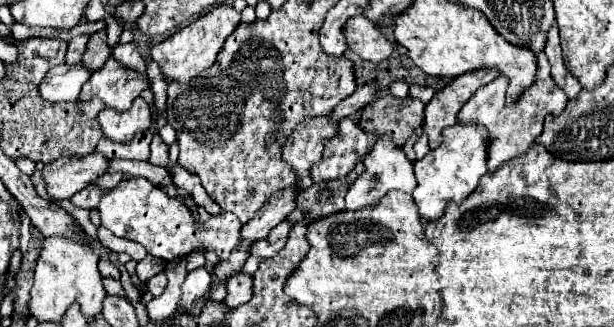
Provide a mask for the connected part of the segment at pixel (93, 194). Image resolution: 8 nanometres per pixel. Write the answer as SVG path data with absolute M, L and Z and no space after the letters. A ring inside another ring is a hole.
M89 185L85 189L81 189L79 193L75 193L69 201L75 207L83 207L83 209L97 209L99 201L101 201L101 193L105 193L103 189L99 189L97 185Z

